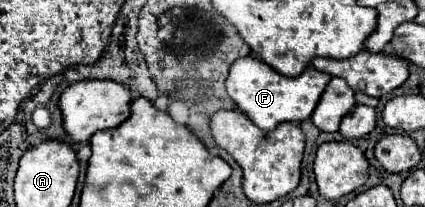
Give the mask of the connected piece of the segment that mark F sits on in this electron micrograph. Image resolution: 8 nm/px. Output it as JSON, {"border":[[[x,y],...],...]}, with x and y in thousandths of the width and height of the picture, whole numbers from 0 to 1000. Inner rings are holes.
{"border":[[[584,271],[560,280],[536,357],[532,435],[541,473],[555,493],[555,512],[612,618],[645,628],[664,589],[711,589],[725,580],[762,444],[762,425],[776,396],[776,357],[762,357],[739,329],[720,329],[715,357],[696,377],[678,377],[654,357],[645,329],[635,329],[626,300]]]}

